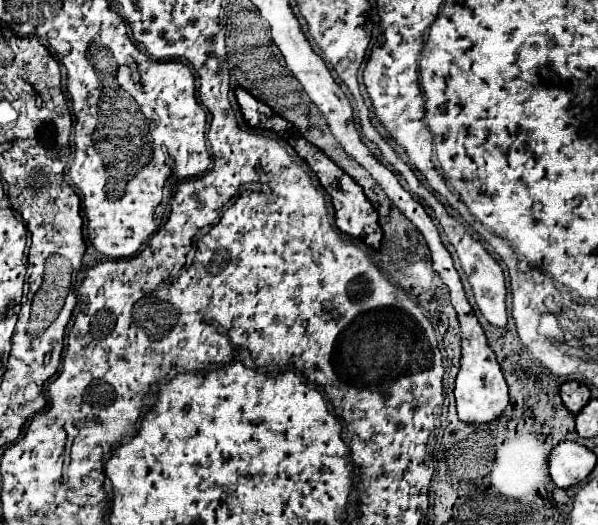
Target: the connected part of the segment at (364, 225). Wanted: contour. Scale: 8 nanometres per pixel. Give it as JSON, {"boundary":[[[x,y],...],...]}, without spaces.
{"boundary":[[[304,137],[296,139],[294,149],[310,165],[310,169],[318,175],[322,187],[332,195],[332,205],[336,209],[336,225],[338,225],[338,229],[342,233],[346,233],[346,235],[362,239],[366,245],[370,245],[374,249],[378,249],[380,241],[382,241],[382,229],[378,225],[378,215],[374,215],[374,207],[370,205],[370,201],[366,199],[366,195],[362,193],[362,187],[358,183],[354,183],[352,177],[346,175],[332,159],[328,159],[324,151],[320,151],[316,145],[312,145],[310,141],[306,141]]]}

